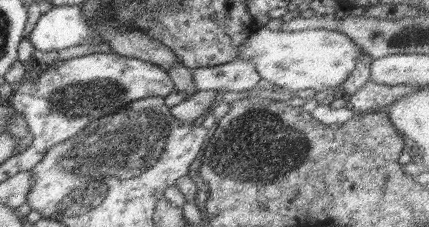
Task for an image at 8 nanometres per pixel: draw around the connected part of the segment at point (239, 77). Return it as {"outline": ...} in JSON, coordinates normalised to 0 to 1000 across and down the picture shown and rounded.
{"outline":[[[555,256],[497,295],[459,295],[445,335],[459,401],[476,405],[594,396],[611,344],[585,269]]]}

